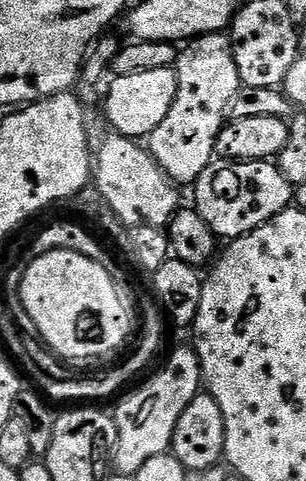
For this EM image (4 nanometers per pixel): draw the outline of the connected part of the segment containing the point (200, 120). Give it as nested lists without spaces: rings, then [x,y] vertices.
[[[210,32],[207,36],[197,36],[180,51],[177,61],[179,81],[177,82],[177,98],[173,98],[173,106],[169,106],[169,114],[146,137],[145,148],[156,161],[164,175],[176,186],[194,185],[199,175],[213,163],[217,134],[221,134],[227,120],[227,107],[241,87],[237,74],[237,62],[231,53],[231,41],[226,35]]]

